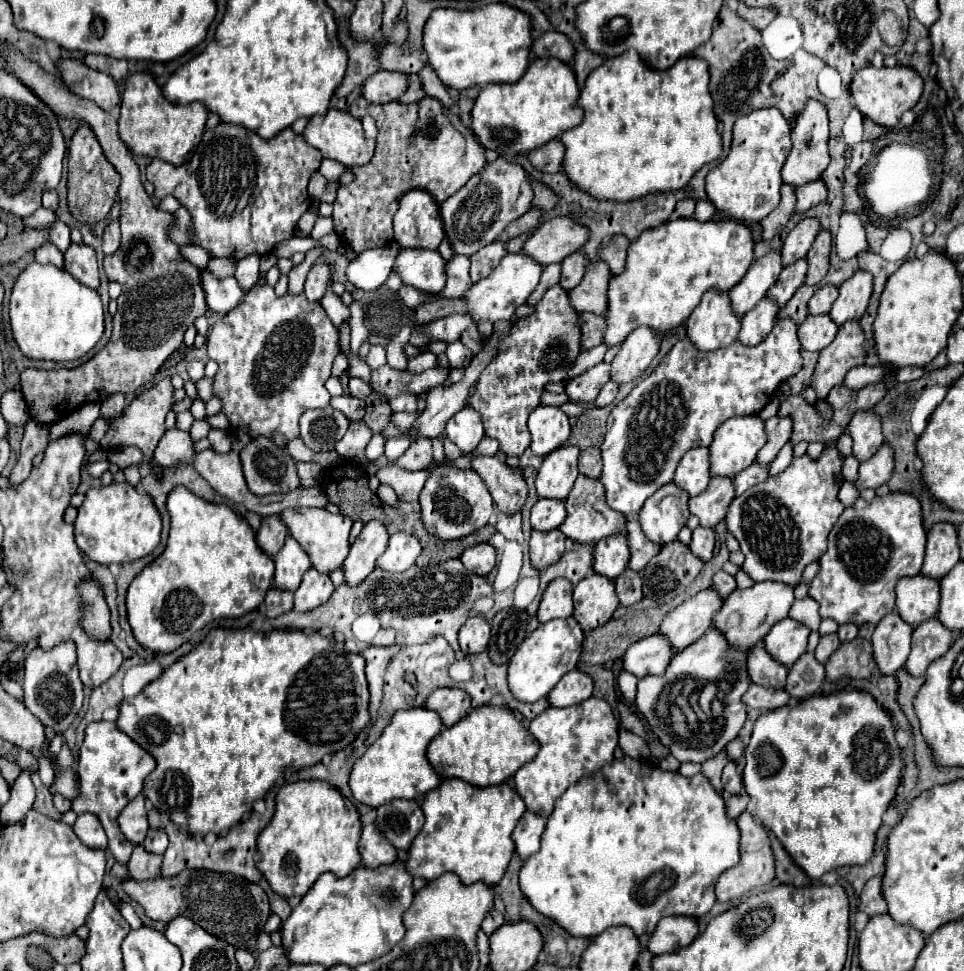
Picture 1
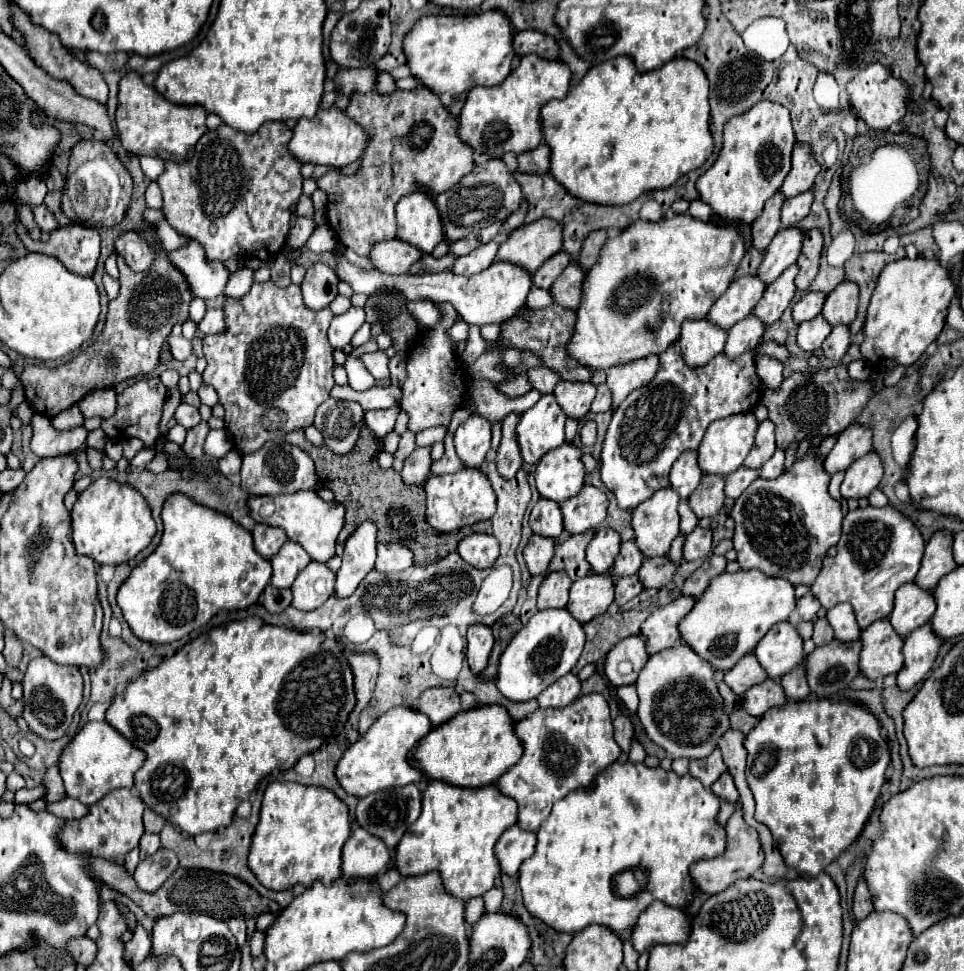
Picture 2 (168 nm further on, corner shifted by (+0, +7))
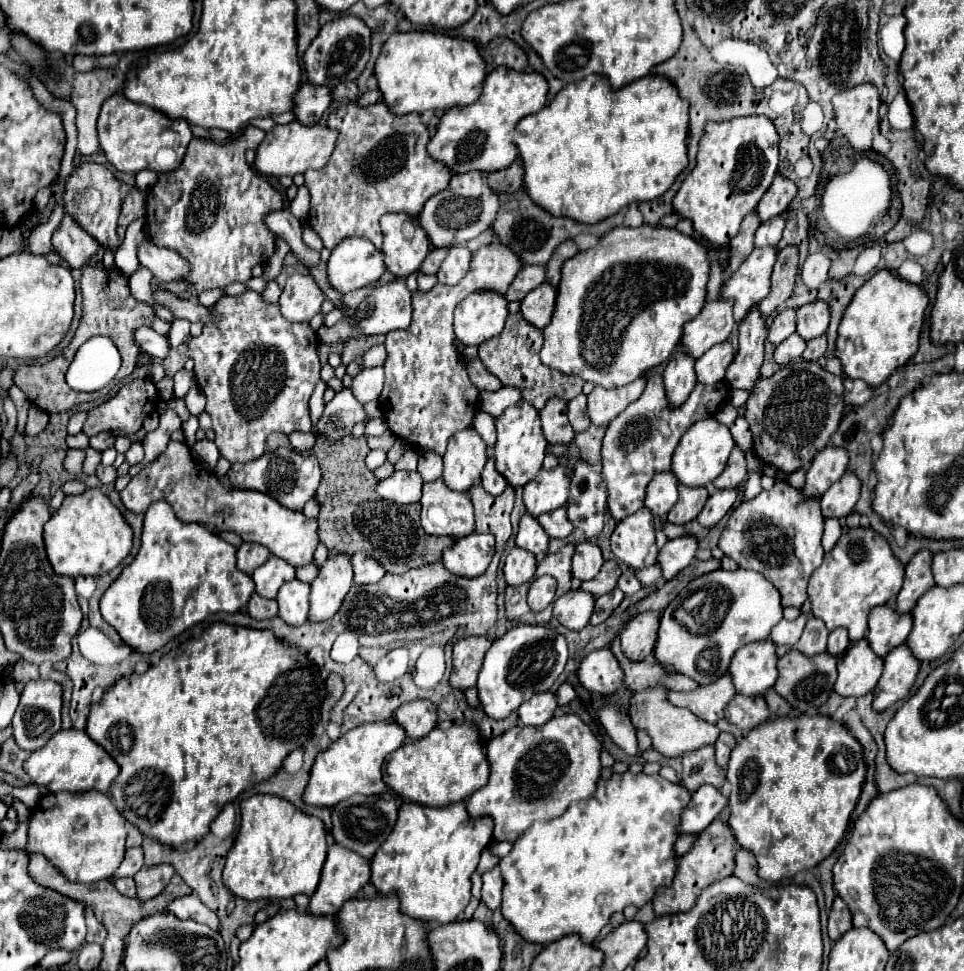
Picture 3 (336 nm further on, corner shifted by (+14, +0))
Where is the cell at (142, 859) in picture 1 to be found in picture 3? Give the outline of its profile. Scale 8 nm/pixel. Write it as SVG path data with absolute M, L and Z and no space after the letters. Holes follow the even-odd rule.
M160 864L160 866L152 866L152 868L142 868L134 880L136 880L136 888L138 888L138 898L140 900L150 900L154 896L158 896L166 884L170 882L174 874L174 866L172 864Z

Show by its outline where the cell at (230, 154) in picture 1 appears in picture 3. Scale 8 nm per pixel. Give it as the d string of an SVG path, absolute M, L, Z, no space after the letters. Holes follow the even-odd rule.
M248 126L244 134L232 144L192 140L180 168L170 174L160 174L160 180L148 194L148 238L156 246L178 252L190 264L190 272L184 282L192 286L190 294L194 296L198 296L202 290L224 288L232 282L250 280L252 268L256 264L266 264L274 254L274 234L266 228L266 224L262 224L262 216L266 216L266 212L282 208L282 196L264 176L254 172L246 162L246 152L256 150L264 136L264 130Z

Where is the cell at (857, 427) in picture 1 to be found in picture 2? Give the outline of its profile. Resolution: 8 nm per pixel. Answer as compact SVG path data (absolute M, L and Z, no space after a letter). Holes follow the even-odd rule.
M850 425L840 433L834 449L824 459L824 469L830 475L844 471L868 451L872 451L872 429L866 425Z

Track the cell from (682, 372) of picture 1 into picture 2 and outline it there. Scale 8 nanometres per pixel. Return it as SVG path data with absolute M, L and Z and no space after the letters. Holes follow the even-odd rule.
M760 341L756 349L732 359L718 353L708 365L690 367L676 345L660 355L656 377L632 391L620 407L614 409L606 429L600 453L602 483L614 493L620 509L634 509L656 489L668 487L668 473L680 453L698 449L708 425L734 413L752 411L762 397L762 383L756 375L756 357L768 355L780 363L788 361L786 345Z

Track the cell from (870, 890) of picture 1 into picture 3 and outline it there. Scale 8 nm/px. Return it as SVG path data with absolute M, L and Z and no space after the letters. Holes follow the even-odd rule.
M834 898L830 916L828 916L828 936L832 942L836 942L842 934L846 934L852 928L850 912L846 912L846 904L842 904L842 898Z

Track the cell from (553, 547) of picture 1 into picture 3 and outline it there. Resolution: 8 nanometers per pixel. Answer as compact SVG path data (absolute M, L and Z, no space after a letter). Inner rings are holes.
M512 548L504 564L504 578L508 586L520 586L532 580L536 572L536 558L522 548Z

